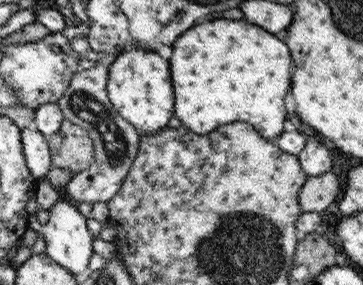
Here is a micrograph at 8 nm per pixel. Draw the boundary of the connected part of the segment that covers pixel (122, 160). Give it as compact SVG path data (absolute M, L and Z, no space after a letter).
M96 62L96 66L90 69L79 68L72 75L62 97L55 102L61 110L63 120L86 130L93 142L94 161L86 169L74 173L65 185L66 198L72 202L108 202L120 190L120 184L128 174L138 150L139 132L119 116L107 98L106 74L108 65L100 62Z

